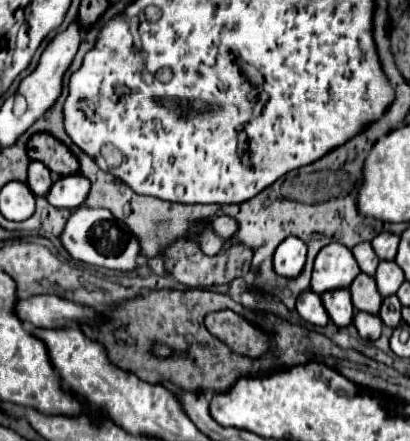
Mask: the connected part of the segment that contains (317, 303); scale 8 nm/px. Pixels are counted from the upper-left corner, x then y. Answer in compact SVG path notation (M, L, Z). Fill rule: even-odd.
M304 292L298 296L296 300L296 312L300 314L300 318L304 318L306 322L314 324L314 326L326 326L328 324L328 312L322 306L322 300L318 294L314 292Z

